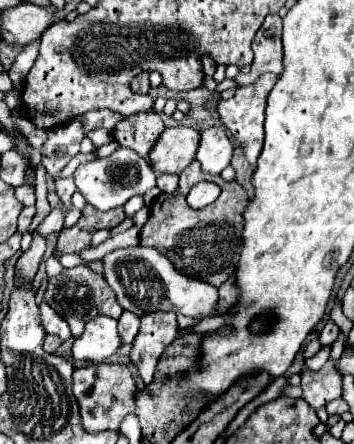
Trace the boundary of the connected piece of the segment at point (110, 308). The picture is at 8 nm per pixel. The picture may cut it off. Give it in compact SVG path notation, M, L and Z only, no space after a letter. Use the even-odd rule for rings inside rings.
M84 264L66 268L62 270L62 274L50 278L48 288L44 292L44 302L52 306L52 310L56 310L58 316L62 316L68 322L74 338L80 338L80 334L84 332L84 324L90 322L94 316L104 314L104 316L112 316L118 320L120 314L124 312L120 304L116 302L114 292L108 288L106 280L102 278L102 274L96 274L90 266L84 266Z

